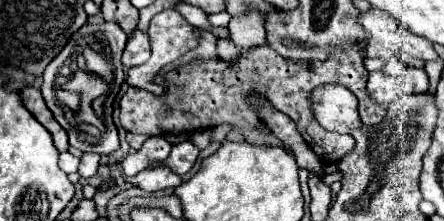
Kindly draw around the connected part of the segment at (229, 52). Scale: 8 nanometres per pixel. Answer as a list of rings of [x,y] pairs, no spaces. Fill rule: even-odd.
[[[218,39],[218,43],[216,43],[216,51],[218,51],[218,57],[224,59],[224,61],[234,61],[234,57],[238,57],[236,47],[232,45],[230,39]]]

